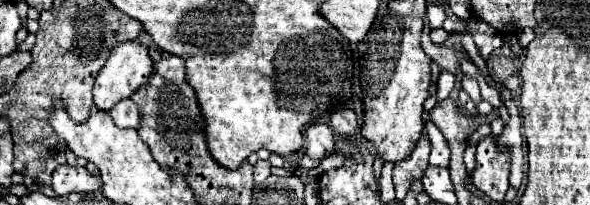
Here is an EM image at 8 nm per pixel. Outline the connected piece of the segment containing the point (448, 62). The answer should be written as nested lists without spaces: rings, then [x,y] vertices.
[[[425,31],[425,33],[421,35],[421,47],[423,47],[423,51],[425,51],[427,55],[431,55],[433,61],[437,61],[439,69],[449,69],[451,73],[455,73],[455,69],[457,69],[455,41],[457,41],[457,35],[451,33],[445,45],[431,45],[431,41],[429,41],[429,33]]]

